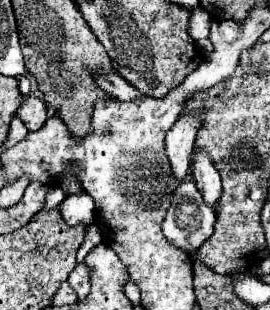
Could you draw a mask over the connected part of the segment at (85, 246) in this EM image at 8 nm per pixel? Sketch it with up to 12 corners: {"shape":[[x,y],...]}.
{"shape":[[87,226],[87,236],[79,248],[77,260],[87,256],[91,248],[103,242],[99,226]]}

